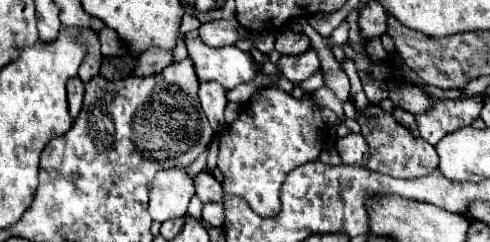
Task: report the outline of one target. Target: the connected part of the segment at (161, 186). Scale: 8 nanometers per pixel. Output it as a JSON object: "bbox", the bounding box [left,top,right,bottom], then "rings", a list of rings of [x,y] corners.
{"bbox":[148,166,194,222],"rings":[[[172,166],[160,170],[150,188],[148,212],[156,222],[166,222],[184,216],[192,196],[194,196],[194,180],[186,168]]]}

